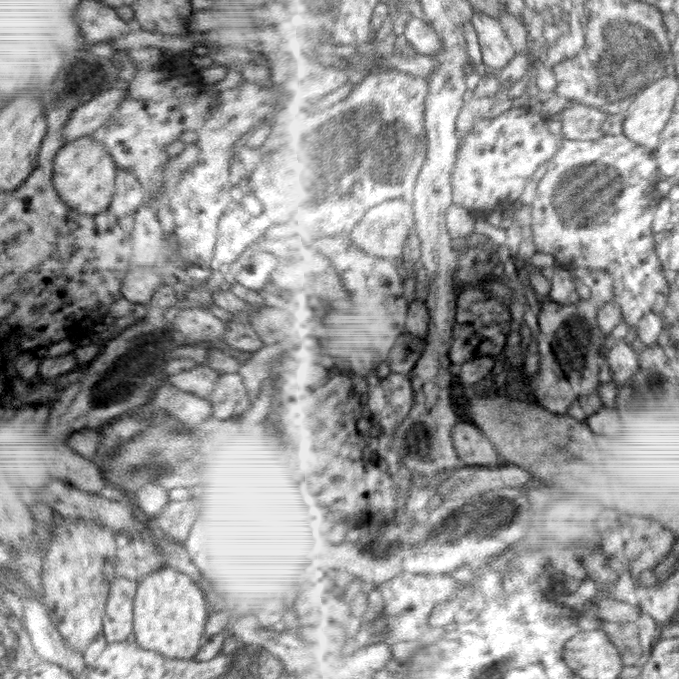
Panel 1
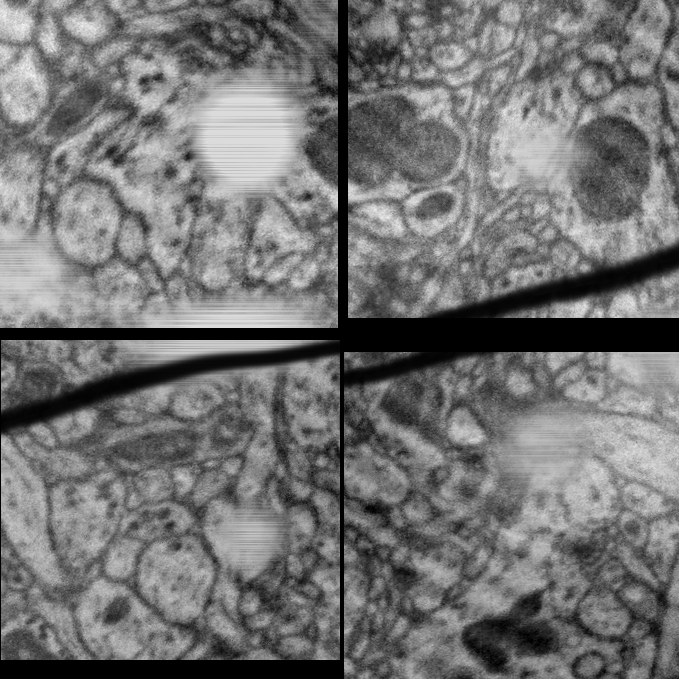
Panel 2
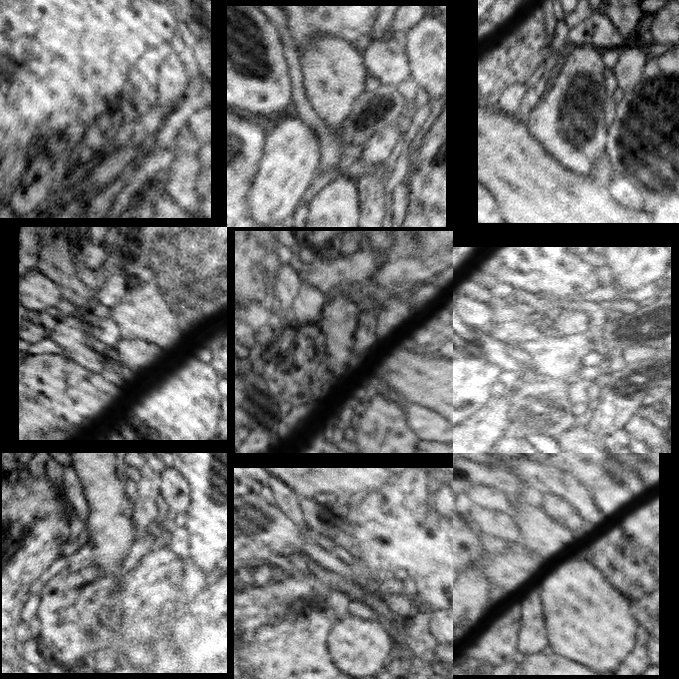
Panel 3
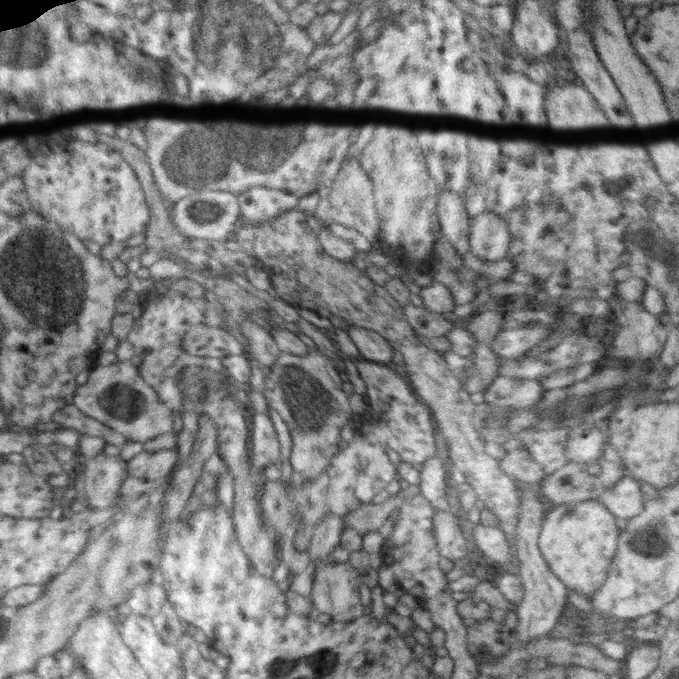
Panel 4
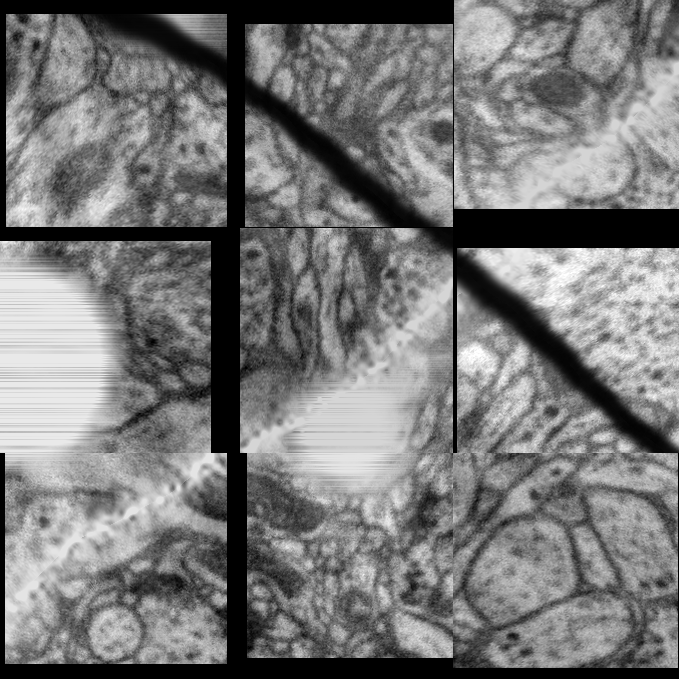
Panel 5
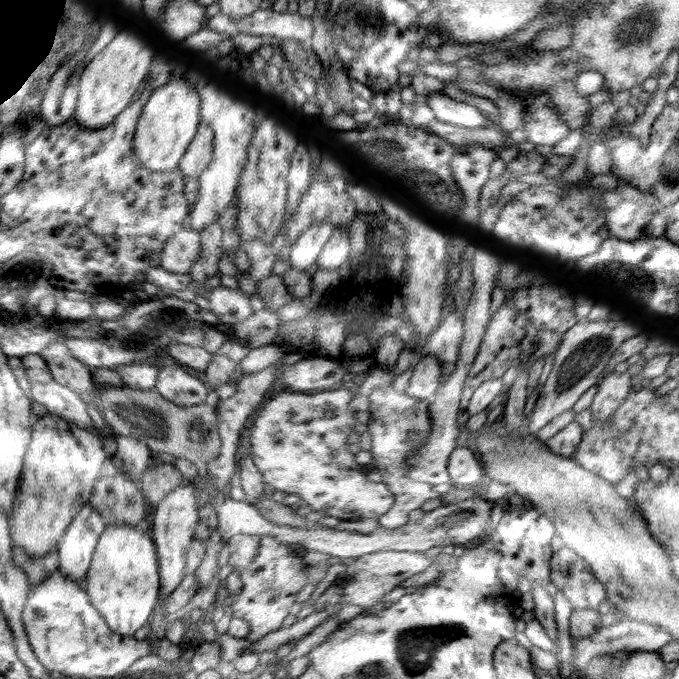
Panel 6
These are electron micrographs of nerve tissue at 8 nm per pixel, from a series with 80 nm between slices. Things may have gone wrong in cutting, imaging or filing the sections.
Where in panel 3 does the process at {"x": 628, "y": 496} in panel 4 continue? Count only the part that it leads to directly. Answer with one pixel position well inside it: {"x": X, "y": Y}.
{"x": 533, "y": 637}

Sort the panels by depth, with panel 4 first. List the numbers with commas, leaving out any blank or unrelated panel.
4, 2, 6, 1, 5, 3

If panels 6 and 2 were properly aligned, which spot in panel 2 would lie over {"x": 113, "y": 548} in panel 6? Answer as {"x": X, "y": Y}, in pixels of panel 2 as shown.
{"x": 154, "y": 555}

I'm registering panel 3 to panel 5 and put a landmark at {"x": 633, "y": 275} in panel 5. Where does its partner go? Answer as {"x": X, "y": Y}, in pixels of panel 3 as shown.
{"x": 83, "y": 28}

